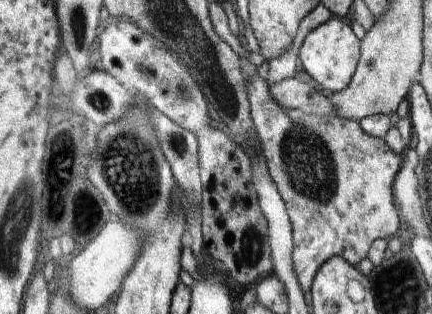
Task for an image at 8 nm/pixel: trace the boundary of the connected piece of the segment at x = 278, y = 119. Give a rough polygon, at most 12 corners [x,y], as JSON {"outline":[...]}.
{"outline":[[245,83],[292,269],[402,235],[402,157],[358,122]]}

